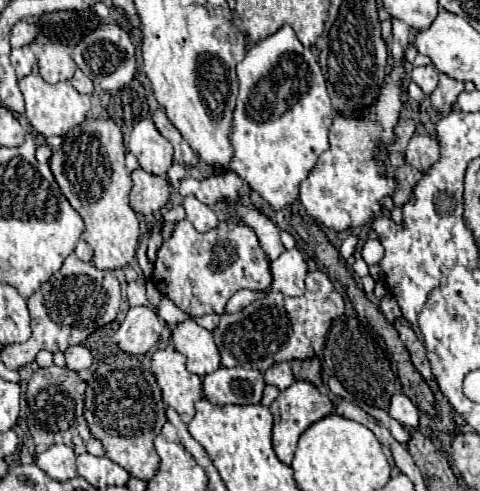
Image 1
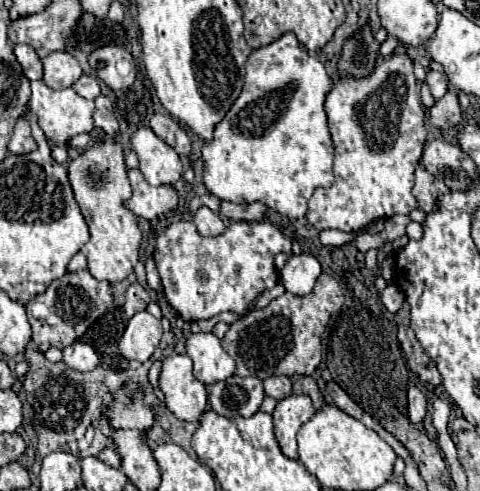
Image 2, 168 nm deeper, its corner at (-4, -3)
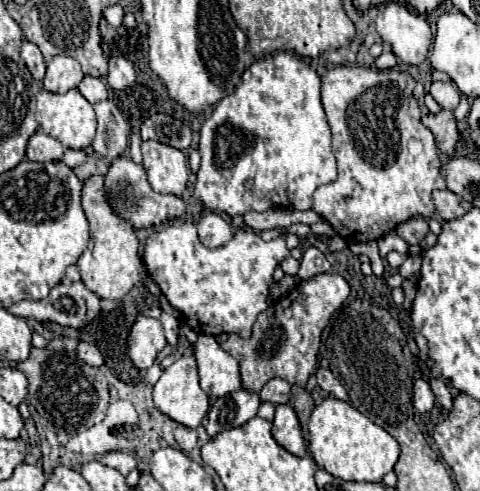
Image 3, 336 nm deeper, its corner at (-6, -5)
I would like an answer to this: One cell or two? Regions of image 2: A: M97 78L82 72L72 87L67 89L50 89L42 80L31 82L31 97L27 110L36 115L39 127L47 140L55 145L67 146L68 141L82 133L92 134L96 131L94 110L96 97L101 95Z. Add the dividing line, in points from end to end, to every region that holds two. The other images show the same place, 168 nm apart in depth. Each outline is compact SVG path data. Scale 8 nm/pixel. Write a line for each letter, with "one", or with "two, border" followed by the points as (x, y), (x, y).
A: two, border (71, 88), (85, 98), (94, 100)

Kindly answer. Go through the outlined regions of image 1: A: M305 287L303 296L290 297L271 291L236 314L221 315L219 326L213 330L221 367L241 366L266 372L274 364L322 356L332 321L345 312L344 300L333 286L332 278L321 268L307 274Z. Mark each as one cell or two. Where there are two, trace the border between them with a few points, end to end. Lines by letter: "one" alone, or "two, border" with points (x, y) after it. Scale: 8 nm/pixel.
A: one

